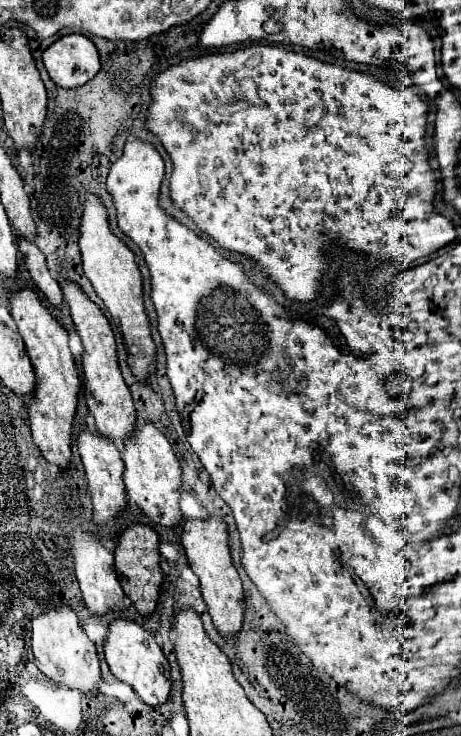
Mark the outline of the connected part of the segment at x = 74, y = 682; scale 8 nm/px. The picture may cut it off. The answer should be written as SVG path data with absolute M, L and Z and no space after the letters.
M61 605L33 619L31 645L33 645L33 655L39 671L45 673L51 681L69 689L77 689L87 697L99 695L101 669L99 669L97 649L81 629L73 609L69 609L67 605Z

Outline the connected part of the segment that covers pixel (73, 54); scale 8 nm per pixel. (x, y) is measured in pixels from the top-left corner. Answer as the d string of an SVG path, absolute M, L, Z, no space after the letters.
M71 33L49 45L43 53L43 63L49 77L63 89L81 87L91 81L101 63L99 51L85 35Z

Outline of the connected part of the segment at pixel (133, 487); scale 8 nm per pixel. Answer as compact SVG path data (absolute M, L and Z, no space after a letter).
M137 423L135 435L123 445L123 463L125 463L125 485L131 501L155 523L165 529L175 529L183 515L179 509L181 499L181 463L175 457L173 447L165 435L155 429L151 423Z

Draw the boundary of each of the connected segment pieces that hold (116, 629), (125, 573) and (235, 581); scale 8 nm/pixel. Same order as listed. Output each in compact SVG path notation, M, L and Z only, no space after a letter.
M115 619L109 625L109 635L107 635L107 643L105 643L105 659L109 663L111 673L131 685L135 689L135 693L147 703L147 705L161 705L169 699L171 695L171 667L167 657L163 655L161 647L155 643L153 635L149 631L145 631L143 627L139 627L133 621L125 621L125 619Z
M131 525L125 529L119 537L117 549L115 549L115 569L119 583L125 591L125 595L131 599L133 607L137 609L139 615L147 617L155 611L157 599L159 599L159 589L163 581L163 571L161 571L161 555L159 555L159 537L157 533L147 527L147 525Z
M211 515L205 521L197 519L185 519L183 523L183 533L181 533L181 543L185 547L185 555L189 559L189 567L201 581L201 593L207 603L207 611L213 619L213 625L217 631L229 639L239 635L241 625L243 625L243 587L241 579L237 575L237 569L233 567L231 553L229 553L229 533L223 517Z

